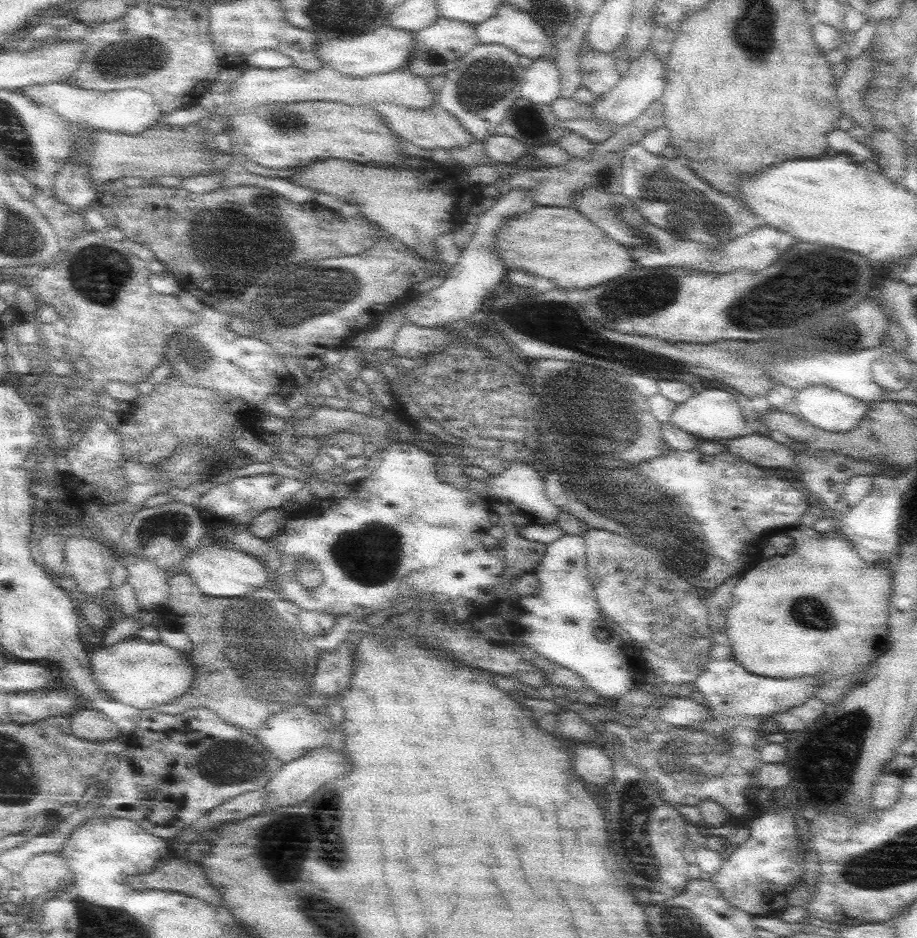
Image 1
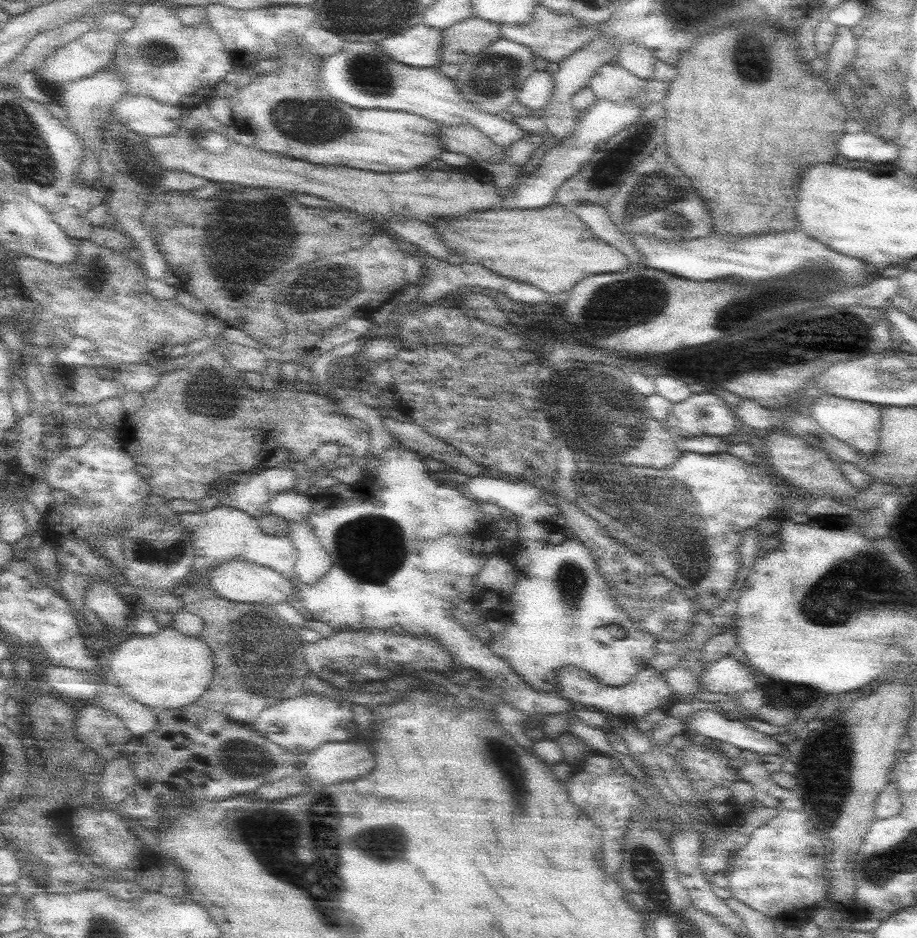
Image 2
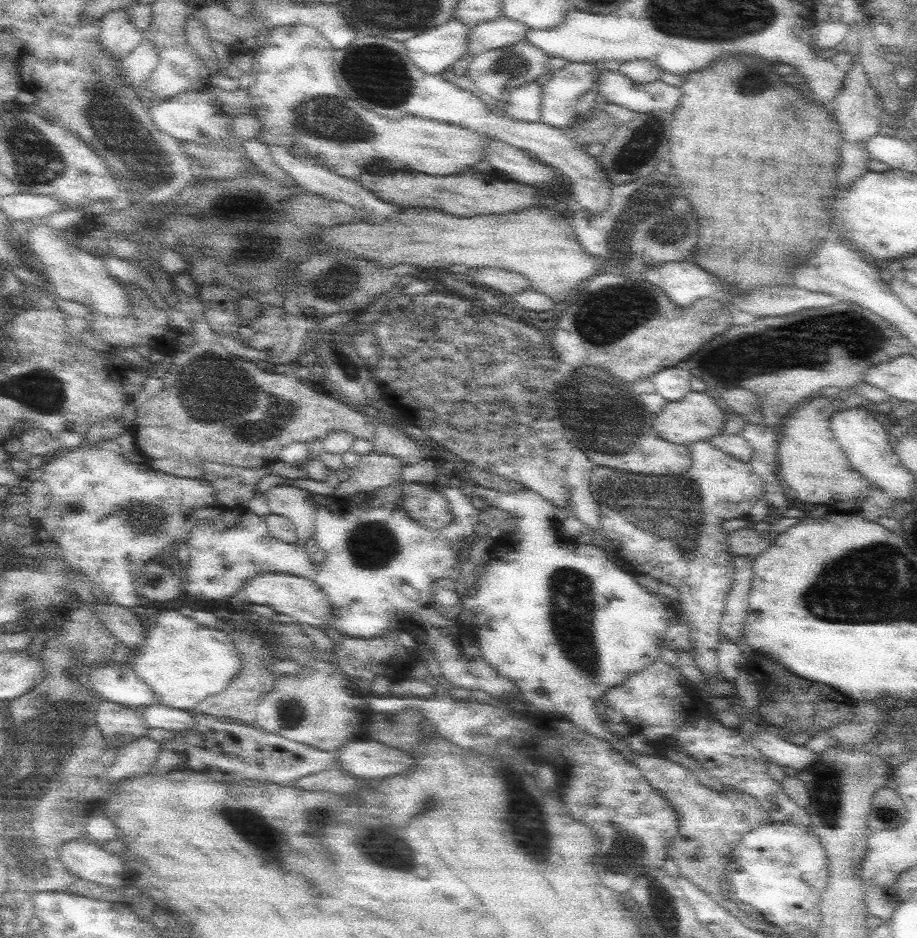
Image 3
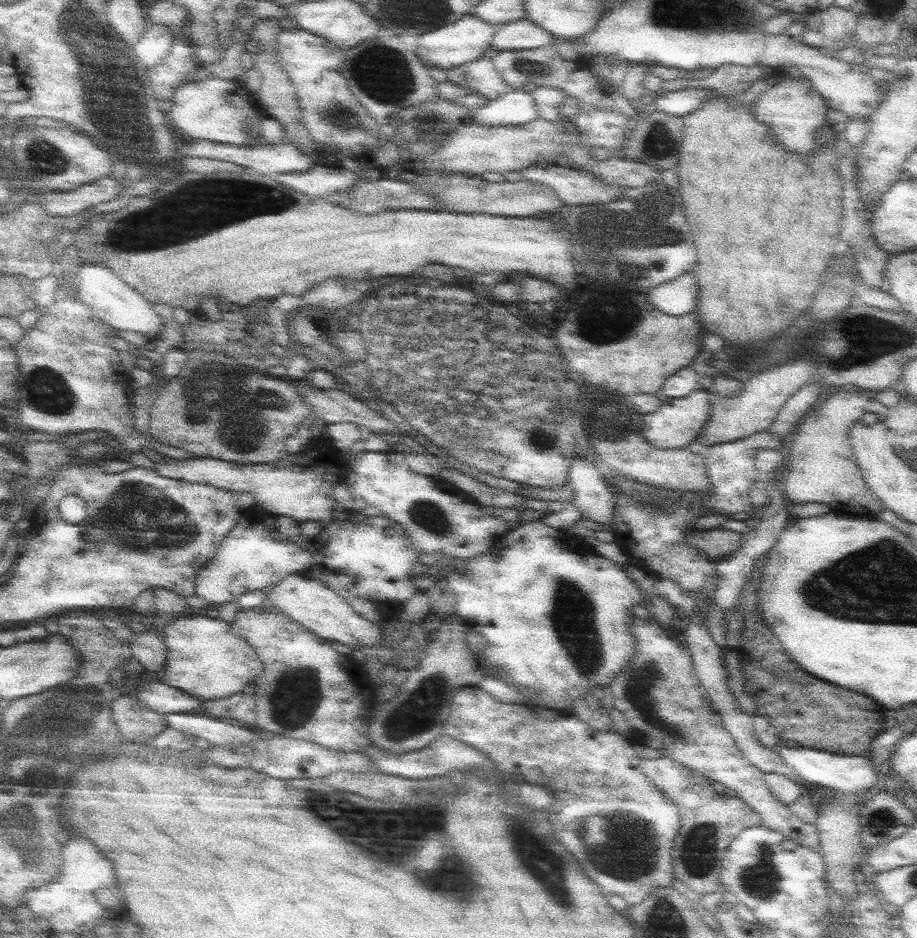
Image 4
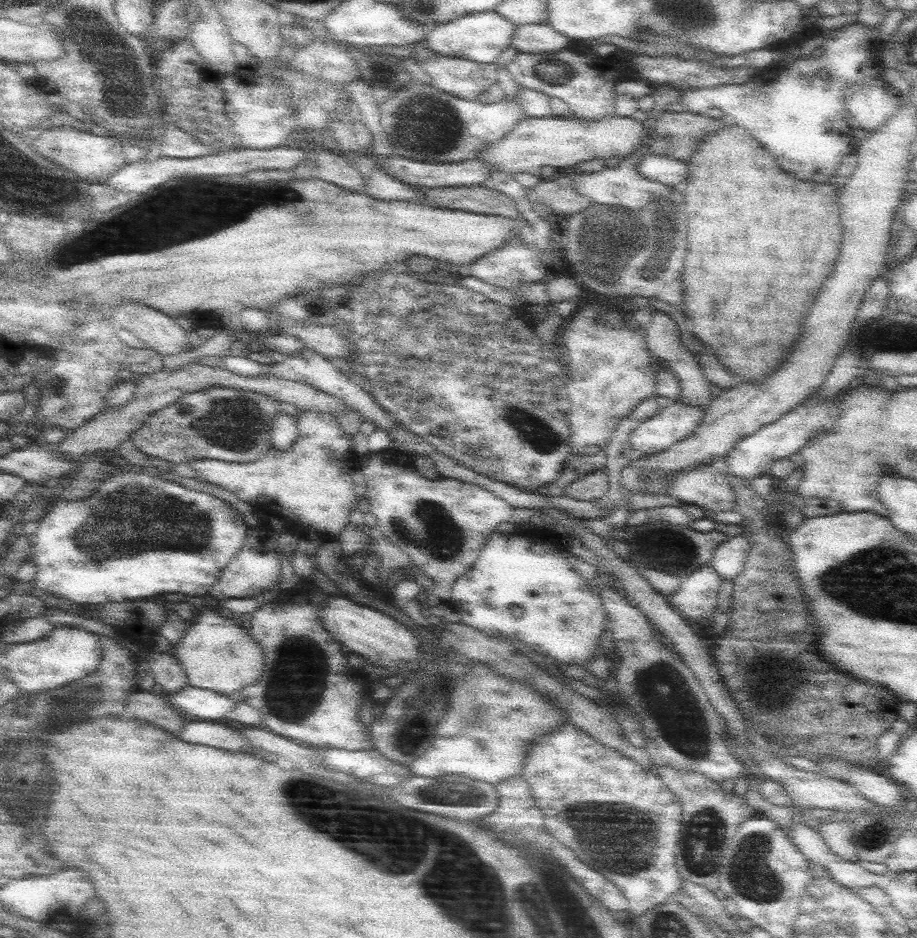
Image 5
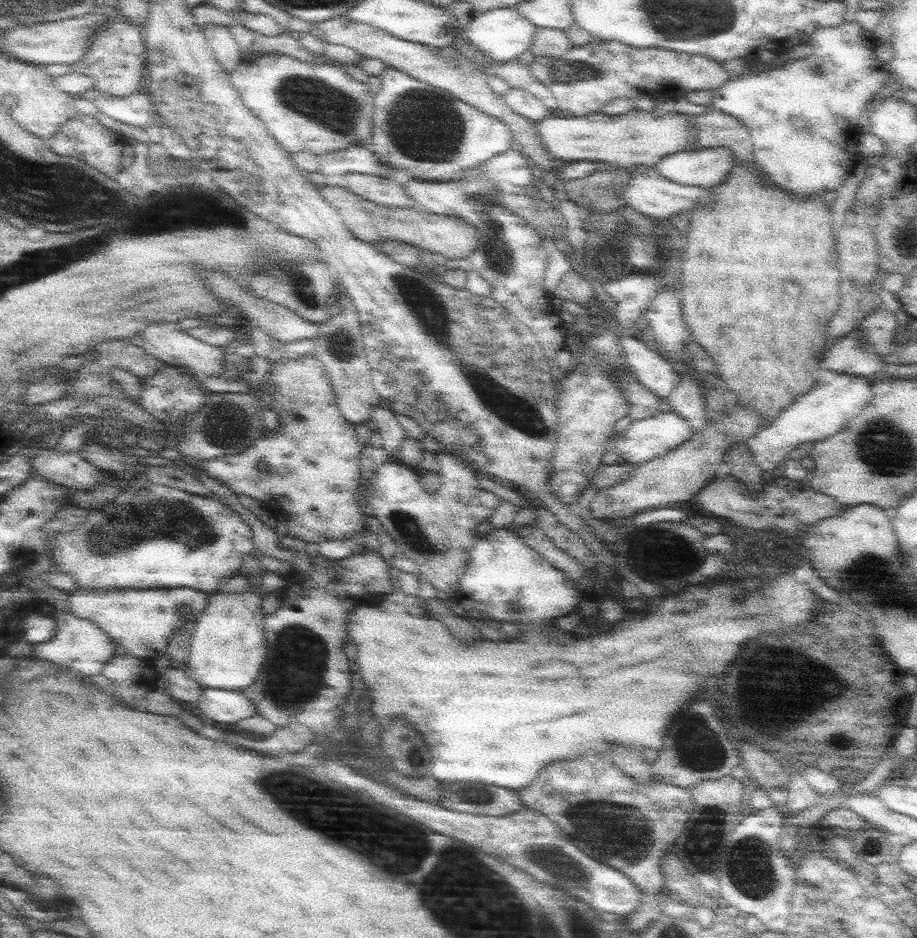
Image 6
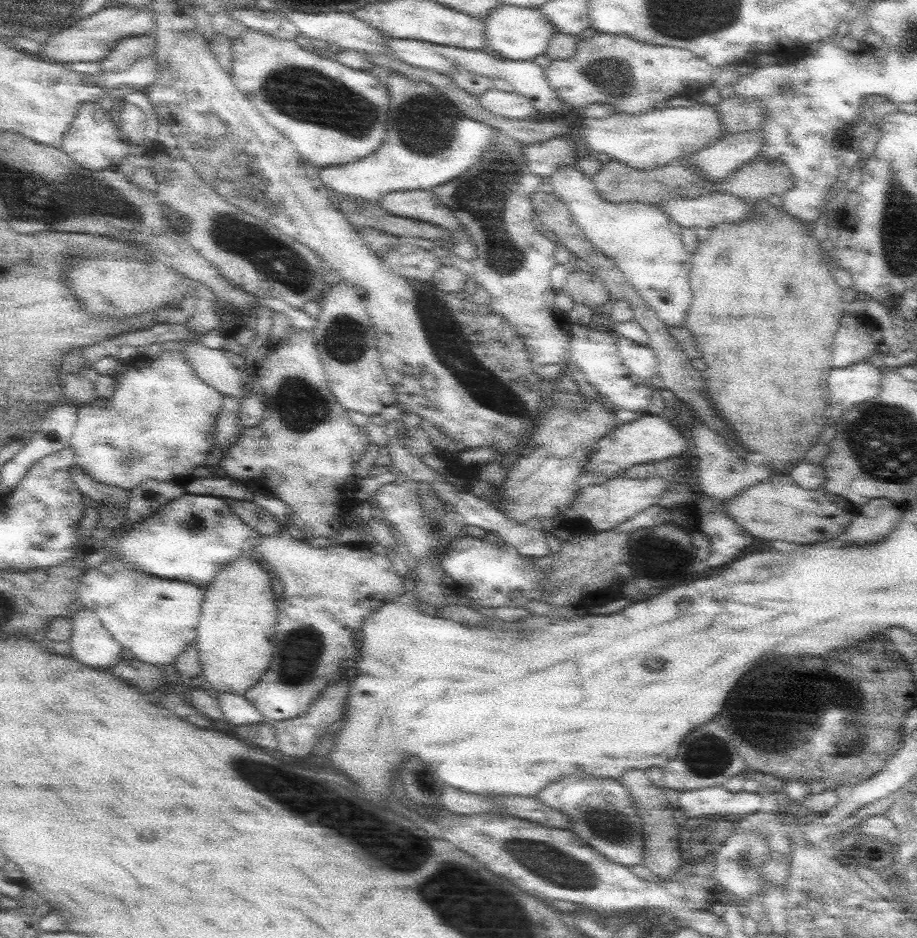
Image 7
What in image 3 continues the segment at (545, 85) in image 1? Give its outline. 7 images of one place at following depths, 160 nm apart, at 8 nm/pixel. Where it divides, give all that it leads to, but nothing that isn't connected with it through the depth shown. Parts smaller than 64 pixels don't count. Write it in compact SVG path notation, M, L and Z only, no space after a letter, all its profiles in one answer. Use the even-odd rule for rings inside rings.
M530 82L528 84L524 84L524 86L520 86L515 88L508 100L505 103L500 105L500 111L505 112L512 120L517 120L518 122L538 122L541 120L541 104L542 104L542 93L543 93L543 85L540 85L534 82Z

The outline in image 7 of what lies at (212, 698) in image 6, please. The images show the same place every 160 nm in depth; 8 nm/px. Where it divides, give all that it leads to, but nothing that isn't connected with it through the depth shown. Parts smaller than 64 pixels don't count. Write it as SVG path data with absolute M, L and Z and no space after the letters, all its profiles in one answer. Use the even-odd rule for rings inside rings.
M222 693L218 696L220 708L230 726L260 724L265 716L248 700L244 694Z

